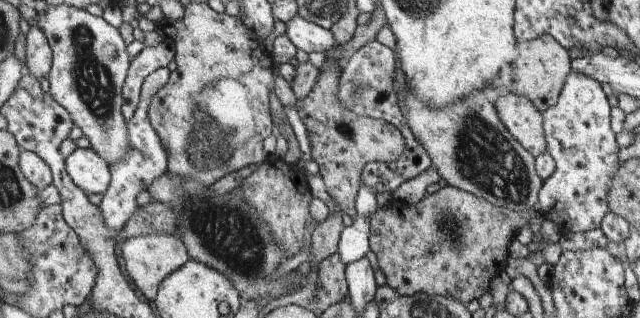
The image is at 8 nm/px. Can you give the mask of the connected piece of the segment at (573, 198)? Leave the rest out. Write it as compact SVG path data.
M569 71L565 85L561 89L557 103L542 112L546 152L555 160L555 173L543 182L538 193L539 214L559 226L560 233L585 233L601 227L606 213L610 212L607 193L611 189L611 179L619 169L619 145L611 129L611 107L601 85L595 79Z

